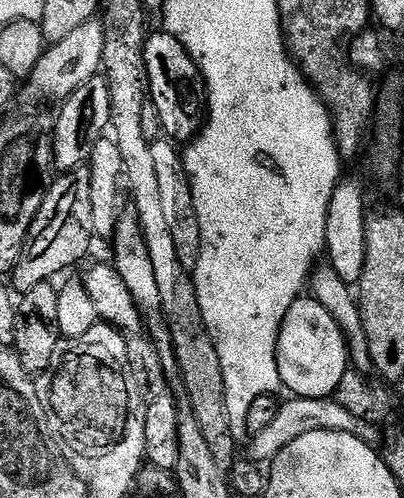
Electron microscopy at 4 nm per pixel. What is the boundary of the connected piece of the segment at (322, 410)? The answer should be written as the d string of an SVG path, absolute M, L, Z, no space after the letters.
M291 396L290 401L283 400L276 411L276 419L264 427L264 431L253 434L249 438L250 453L249 460L255 463L273 462L274 458L288 447L288 443L296 443L300 435L308 435L308 431L344 431L348 435L356 435L364 443L378 447L383 444L384 433L379 426L374 425L371 421L356 419L356 415L351 415L344 407L340 407L334 397L321 397L320 399L308 399L307 397Z

